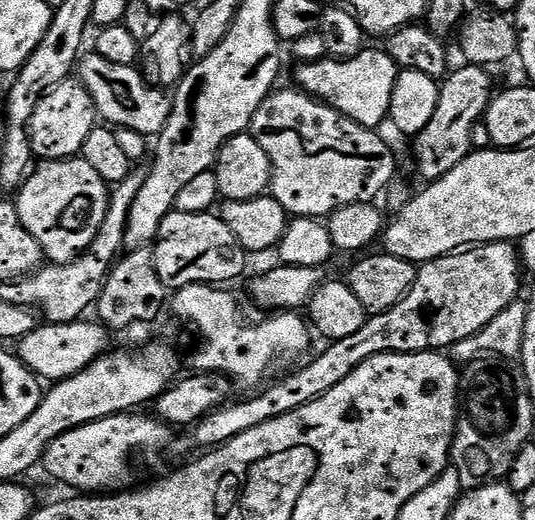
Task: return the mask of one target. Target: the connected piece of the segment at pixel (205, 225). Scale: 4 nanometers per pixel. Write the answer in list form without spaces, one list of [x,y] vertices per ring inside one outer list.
[[[171,212],[161,222],[161,230],[155,236],[153,245],[157,278],[168,290],[188,288],[191,284],[210,284],[212,286],[230,285],[230,280],[235,280],[247,268],[249,253],[243,249],[241,242],[233,235],[233,230],[225,226],[222,215],[211,212]]]

